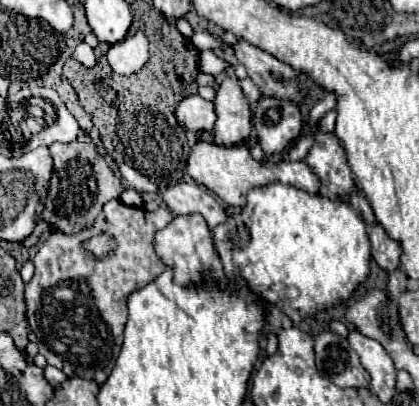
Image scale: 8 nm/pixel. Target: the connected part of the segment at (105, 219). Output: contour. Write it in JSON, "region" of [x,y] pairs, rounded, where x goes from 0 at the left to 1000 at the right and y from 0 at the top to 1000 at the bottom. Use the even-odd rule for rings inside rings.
{"region":[[[270,490],[251,500],[217,564],[198,564],[184,579],[112,579],[79,638],[84,677],[60,697],[60,751],[64,791],[88,825],[93,869],[117,899],[146,909],[160,929],[189,924],[222,933],[232,948],[251,943],[294,845],[294,805],[303,791],[298,736],[394,663],[389,643],[370,628],[365,584],[408,544],[413,530],[399,510],[360,525]],[[241,574],[265,579],[279,603],[236,638],[203,613],[203,594]]]}

